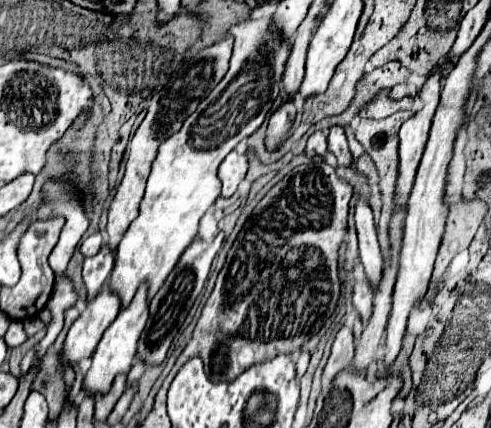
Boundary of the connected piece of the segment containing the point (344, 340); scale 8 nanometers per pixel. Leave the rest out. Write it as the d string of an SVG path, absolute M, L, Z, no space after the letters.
M343 326L337 332L337 338L333 342L333 348L331 348L329 362L327 362L325 370L323 370L323 386L329 386L329 382L333 382L333 378L351 364L353 350L355 350L353 334L351 334L351 330L347 326Z

